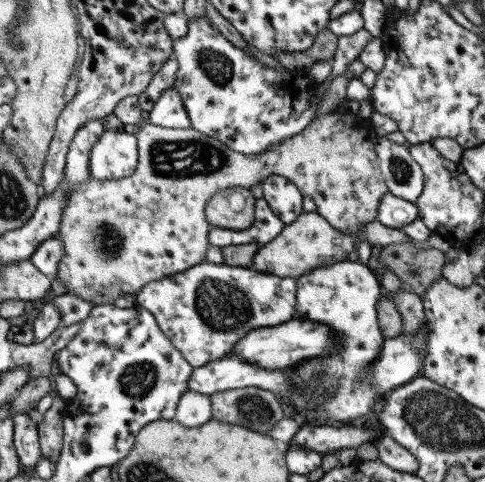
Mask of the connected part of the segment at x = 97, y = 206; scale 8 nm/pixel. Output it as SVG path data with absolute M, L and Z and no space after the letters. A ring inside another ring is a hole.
M345 109L313 119L299 134L259 154L235 152L220 140L205 136L193 127L163 128L143 122L134 132L138 140L138 165L135 172L119 180L100 181L90 177L76 188L71 188L66 194L66 207L54 236L61 240L65 249L55 277L63 281L66 293L76 293L90 302L92 308L114 303L124 294L139 292L148 282L161 280L203 262L205 252L211 247L208 233L211 226L204 215L204 208L211 197L223 188L250 188L263 182L266 176L284 176L297 185L303 196L310 196L317 206L315 211L344 236L357 236L358 230L365 223L375 219L381 197L390 192L376 155L379 136L375 127L369 119Z

